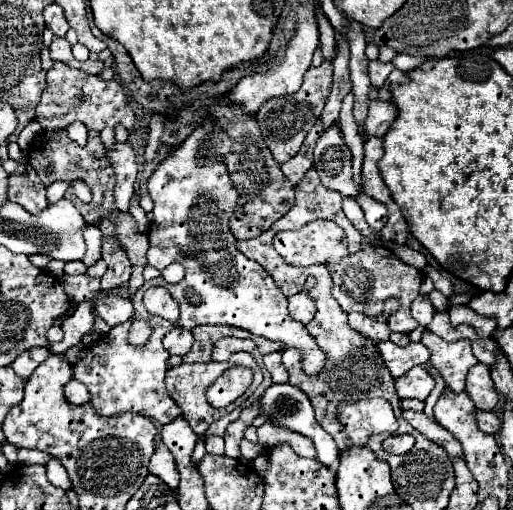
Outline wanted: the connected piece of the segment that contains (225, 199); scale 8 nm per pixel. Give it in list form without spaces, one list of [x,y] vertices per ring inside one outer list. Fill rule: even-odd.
[[[205,118],[187,138],[185,142],[181,142],[179,146],[175,146],[167,158],[163,162],[159,162],[159,166],[153,170],[147,188],[149,188],[149,196],[155,202],[153,208],[153,222],[149,226],[149,250],[147,250],[147,262],[151,266],[155,266],[157,270],[163,270],[165,266],[169,266],[171,262],[179,262],[183,264],[185,278],[179,284],[167,284],[163,278],[153,278],[147,284],[149,286],[163,286],[171,292],[171,296],[177,300],[179,308],[181,308],[181,316],[177,320],[179,326],[191,328],[191,326],[199,326],[199,324],[229,324],[229,326],[237,326],[243,330],[249,330],[251,334],[257,336],[265,336],[273,342],[283,344],[283,348],[295,348],[301,354],[301,368],[307,376],[317,376],[323,366],[325,366],[325,352],[317,346],[315,338],[307,332],[307,328],[293,320],[287,312],[287,298],[281,294],[281,290],[277,290],[273,278],[265,272],[263,266],[259,266],[257,262],[245,258],[237,246],[235,246],[235,236],[229,228],[229,218],[233,216],[233,210],[237,206],[239,200],[239,192],[227,172],[227,166],[221,162],[221,156],[207,156],[207,148],[201,148],[203,144],[207,144],[213,136],[213,118]],[[189,290],[193,294],[199,296],[199,304],[191,304],[187,294]]]

